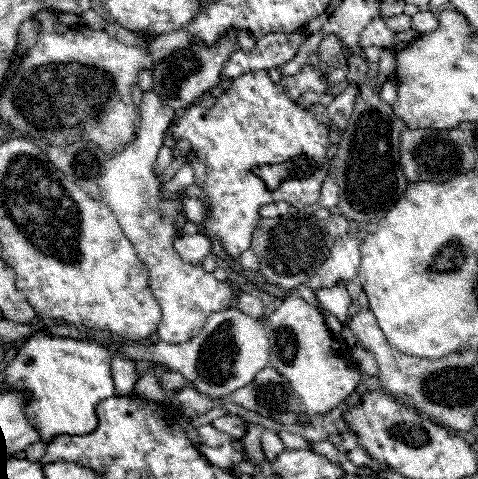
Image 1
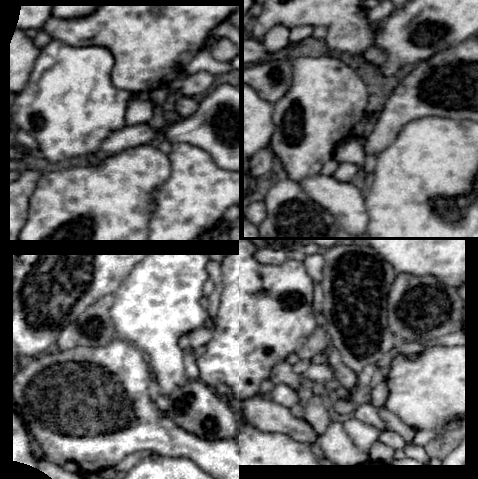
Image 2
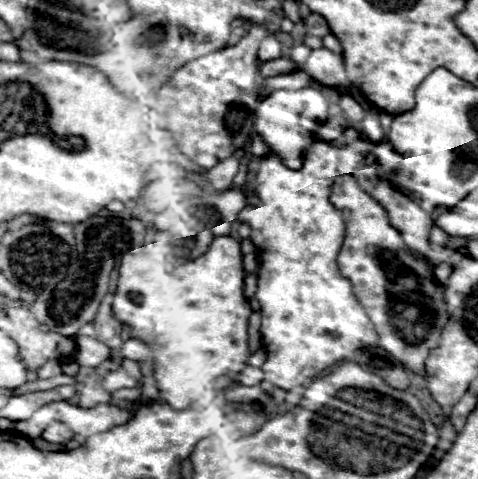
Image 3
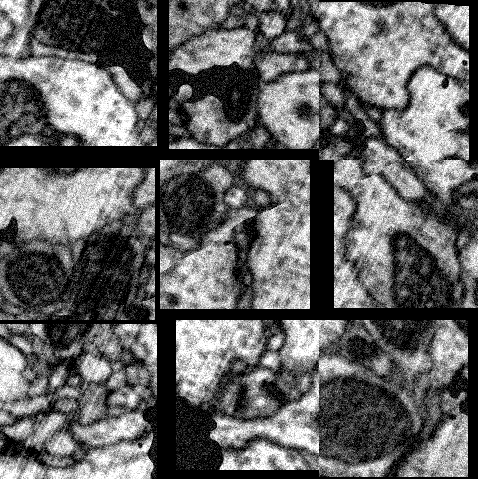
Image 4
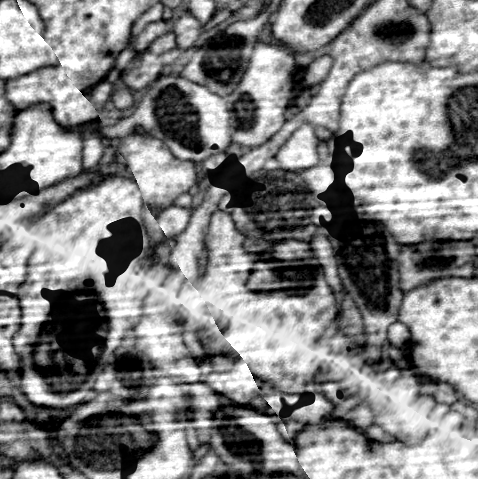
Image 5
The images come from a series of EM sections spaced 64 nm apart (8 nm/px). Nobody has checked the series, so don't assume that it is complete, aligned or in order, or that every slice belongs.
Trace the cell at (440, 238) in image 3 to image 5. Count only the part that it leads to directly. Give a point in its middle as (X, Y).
(41, 154)

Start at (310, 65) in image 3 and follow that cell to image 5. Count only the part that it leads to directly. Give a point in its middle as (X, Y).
(155, 30)

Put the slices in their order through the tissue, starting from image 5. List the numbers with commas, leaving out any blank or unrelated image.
5, 1, 2, 4, 3

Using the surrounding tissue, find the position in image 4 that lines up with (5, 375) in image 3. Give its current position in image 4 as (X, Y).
(7, 390)

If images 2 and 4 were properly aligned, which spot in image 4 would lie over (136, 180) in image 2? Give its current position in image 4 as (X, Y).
(363, 194)

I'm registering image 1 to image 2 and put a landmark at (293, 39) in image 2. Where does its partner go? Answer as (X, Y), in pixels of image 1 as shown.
(288, 436)

